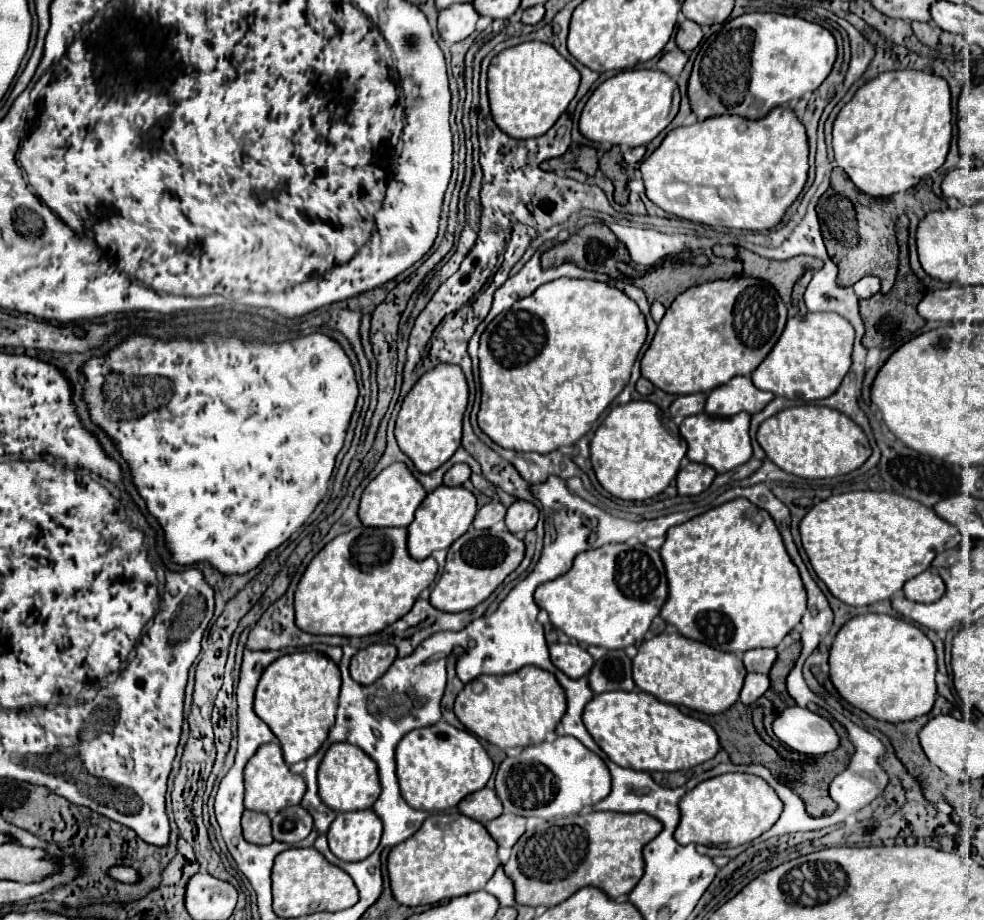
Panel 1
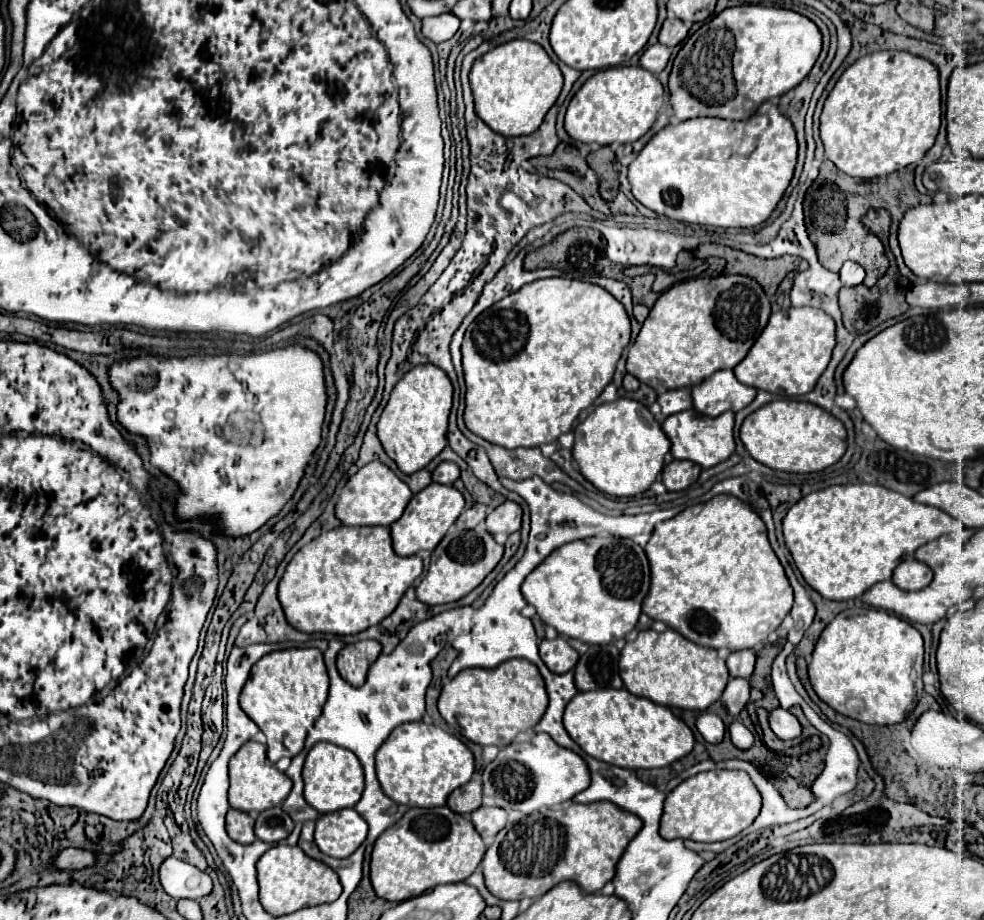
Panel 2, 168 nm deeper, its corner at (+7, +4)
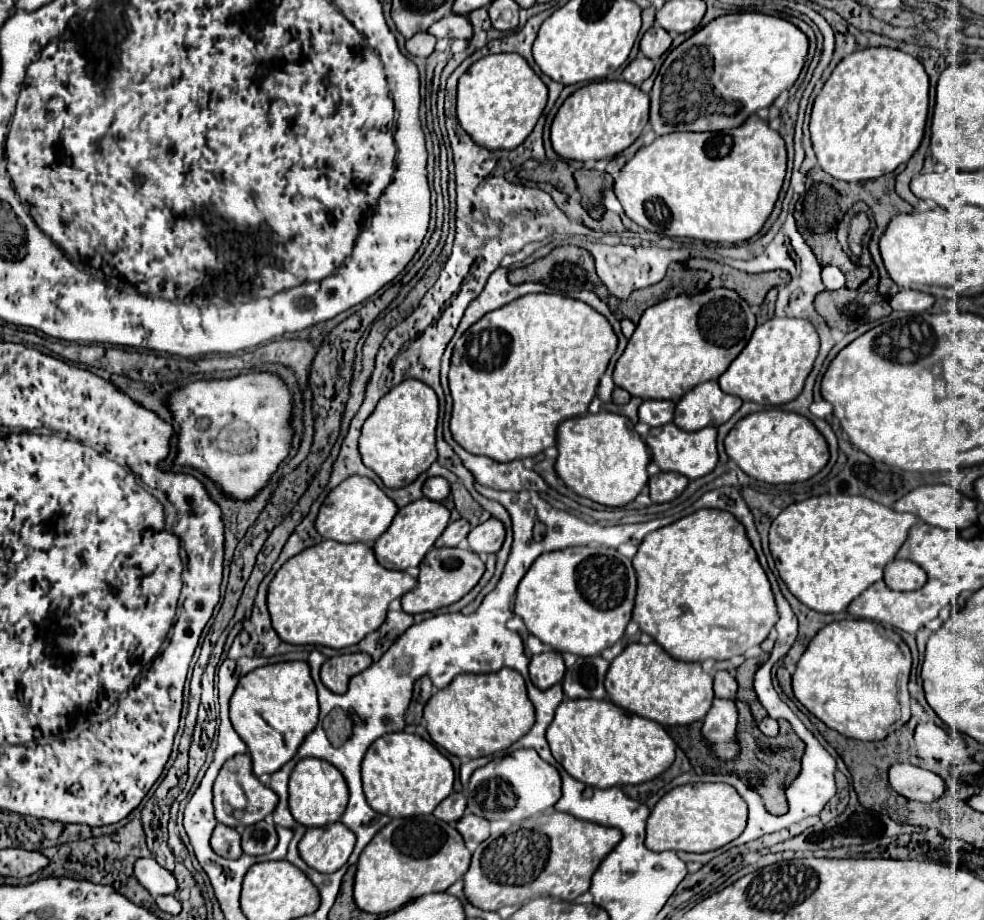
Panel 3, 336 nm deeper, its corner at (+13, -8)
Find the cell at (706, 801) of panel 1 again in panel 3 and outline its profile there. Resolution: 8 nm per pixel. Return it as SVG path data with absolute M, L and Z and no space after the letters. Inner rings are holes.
M685 784L667 792L647 818L645 846L653 852L711 852L735 840L747 822L747 804L729 784Z

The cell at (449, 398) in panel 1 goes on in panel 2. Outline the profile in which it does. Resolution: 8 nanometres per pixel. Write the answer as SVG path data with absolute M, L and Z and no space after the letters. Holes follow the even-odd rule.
M421 364L411 368L393 388L391 398L377 424L377 436L397 462L399 470L413 474L425 468L447 446L447 422L453 402L453 386L449 376L435 364Z

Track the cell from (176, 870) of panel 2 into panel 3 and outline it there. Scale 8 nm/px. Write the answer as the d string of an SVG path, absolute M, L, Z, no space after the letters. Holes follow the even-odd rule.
M139 858L135 862L135 878L141 886L145 886L153 898L163 894L173 894L177 882L169 870L159 866L153 858Z

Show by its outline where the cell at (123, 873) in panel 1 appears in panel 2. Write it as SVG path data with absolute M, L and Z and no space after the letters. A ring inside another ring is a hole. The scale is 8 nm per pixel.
M67 848L63 850L57 858L55 858L57 866L61 866L63 870L83 870L87 866L95 866L97 858L93 852L89 850L77 850L77 848Z

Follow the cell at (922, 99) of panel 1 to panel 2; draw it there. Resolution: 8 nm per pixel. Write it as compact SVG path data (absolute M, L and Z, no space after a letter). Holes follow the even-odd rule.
M873 52L851 64L831 90L821 112L821 140L825 156L845 174L861 180L889 176L909 164L919 164L935 144L941 126L941 88L937 68L909 52Z

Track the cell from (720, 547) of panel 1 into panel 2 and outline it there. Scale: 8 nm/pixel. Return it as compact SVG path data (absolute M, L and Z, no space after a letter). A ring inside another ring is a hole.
M715 496L709 502L685 508L677 518L659 522L645 552L651 564L651 590L643 602L643 612L699 646L715 650L755 648L767 632L773 632L783 622L793 606L793 588L769 544L767 528L761 516L739 498Z

